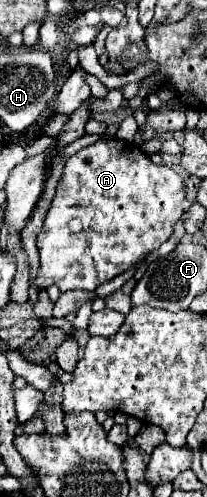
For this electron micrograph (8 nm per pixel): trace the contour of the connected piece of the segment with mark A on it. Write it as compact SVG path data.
M101 139L83 147L67 159L57 193L37 235L37 249L41 257L41 267L35 279L37 287L45 289L49 285L57 285L61 293L69 289L95 291L101 283L111 281L135 265L141 257L159 249L171 237L173 225L183 215L183 203L183 179L171 167L155 165L133 141Z

